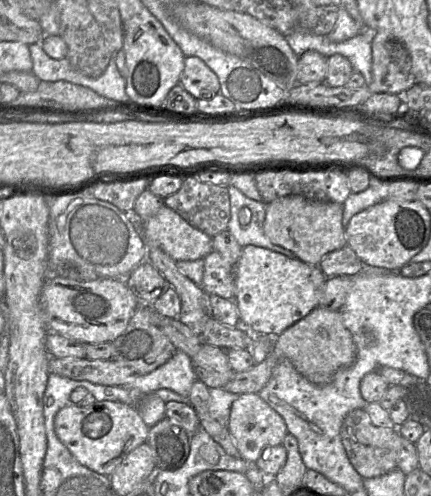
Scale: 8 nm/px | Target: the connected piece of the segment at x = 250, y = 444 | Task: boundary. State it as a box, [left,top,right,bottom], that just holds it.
[227,393,288,463]

